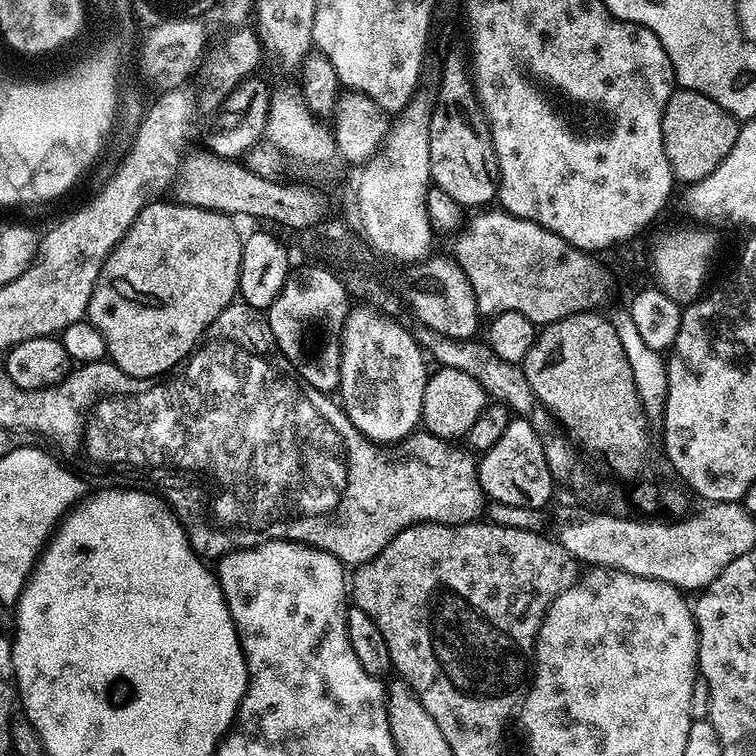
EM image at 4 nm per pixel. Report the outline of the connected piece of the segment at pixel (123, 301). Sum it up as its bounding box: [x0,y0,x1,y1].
[86,202,244,382]

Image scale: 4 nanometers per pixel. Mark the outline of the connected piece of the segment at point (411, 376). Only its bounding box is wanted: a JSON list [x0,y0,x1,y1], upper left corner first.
[338,306,430,446]

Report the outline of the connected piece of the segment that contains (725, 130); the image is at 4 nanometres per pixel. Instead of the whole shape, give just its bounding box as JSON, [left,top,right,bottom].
[662,88,740,186]

